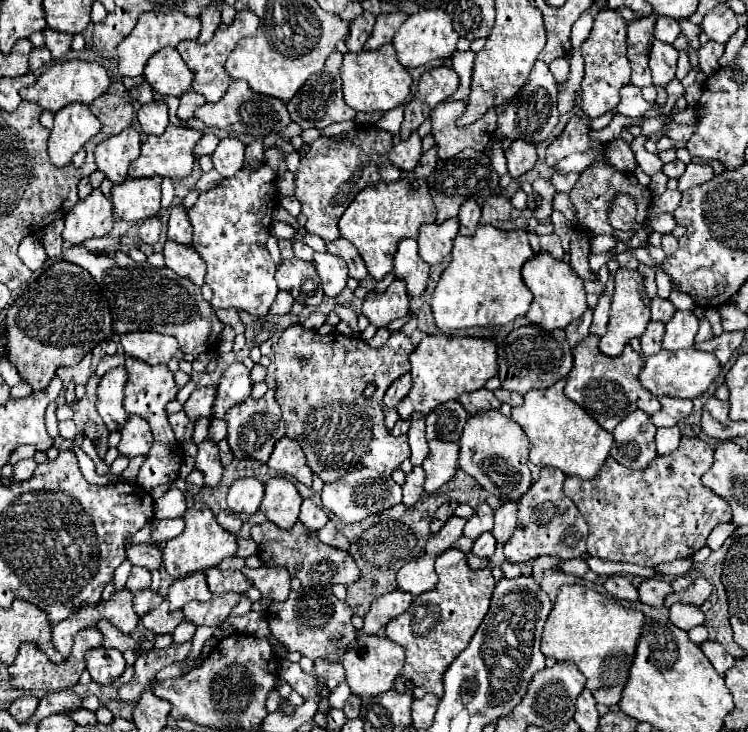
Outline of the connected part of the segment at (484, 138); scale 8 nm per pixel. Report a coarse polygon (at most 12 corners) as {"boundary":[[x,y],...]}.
{"boundary":[[443,101],[431,113],[431,133],[441,159],[465,147],[483,151],[497,121],[481,121],[457,127],[463,101]]}

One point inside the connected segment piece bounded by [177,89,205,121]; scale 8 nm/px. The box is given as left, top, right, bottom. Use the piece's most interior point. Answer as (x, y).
(190, 101)

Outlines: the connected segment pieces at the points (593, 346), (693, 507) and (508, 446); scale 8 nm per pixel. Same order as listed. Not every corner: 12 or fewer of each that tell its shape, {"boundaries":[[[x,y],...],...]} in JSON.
{"boundaries":[[[599,337],[573,349],[565,395],[607,431],[661,403],[637,379],[627,343],[605,357]],[[699,437],[633,471],[607,457],[565,495],[587,551],[655,567],[689,559],[729,503],[701,483]],[[501,411],[469,417],[459,467],[519,503],[533,477],[529,439]]]}

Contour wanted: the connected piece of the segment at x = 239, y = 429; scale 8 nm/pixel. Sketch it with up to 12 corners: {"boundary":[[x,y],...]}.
{"boundary":[[275,391],[225,415],[235,459],[267,463],[285,437]]}

